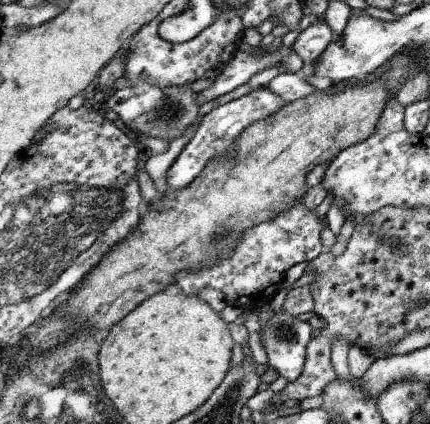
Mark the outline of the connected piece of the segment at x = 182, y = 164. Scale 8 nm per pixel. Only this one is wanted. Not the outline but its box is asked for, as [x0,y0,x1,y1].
[167,87,285,191]

